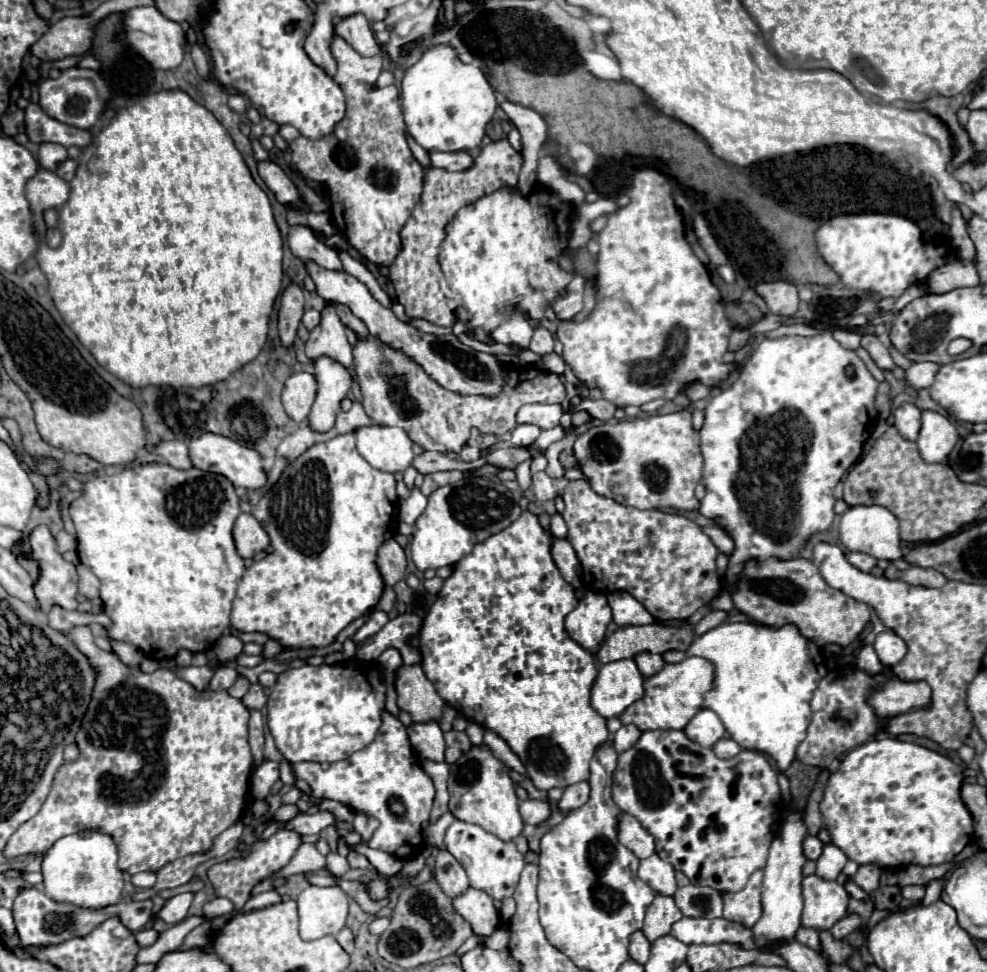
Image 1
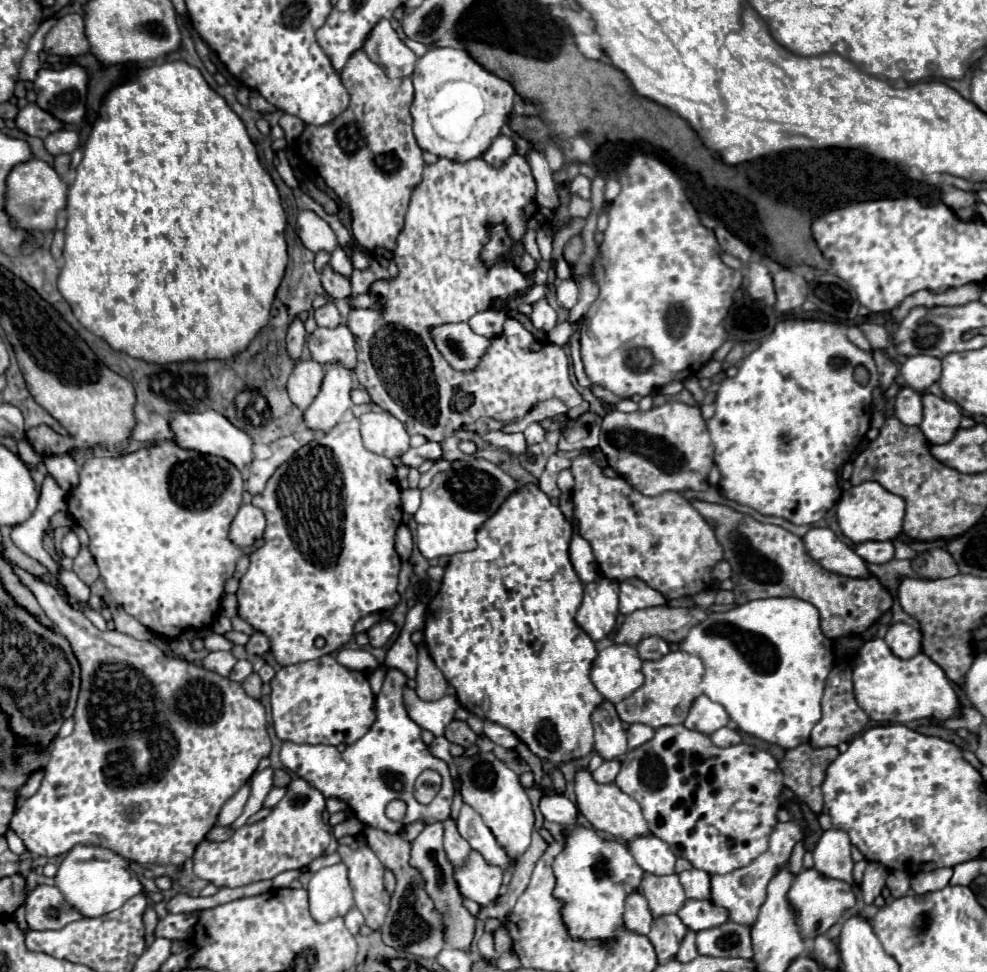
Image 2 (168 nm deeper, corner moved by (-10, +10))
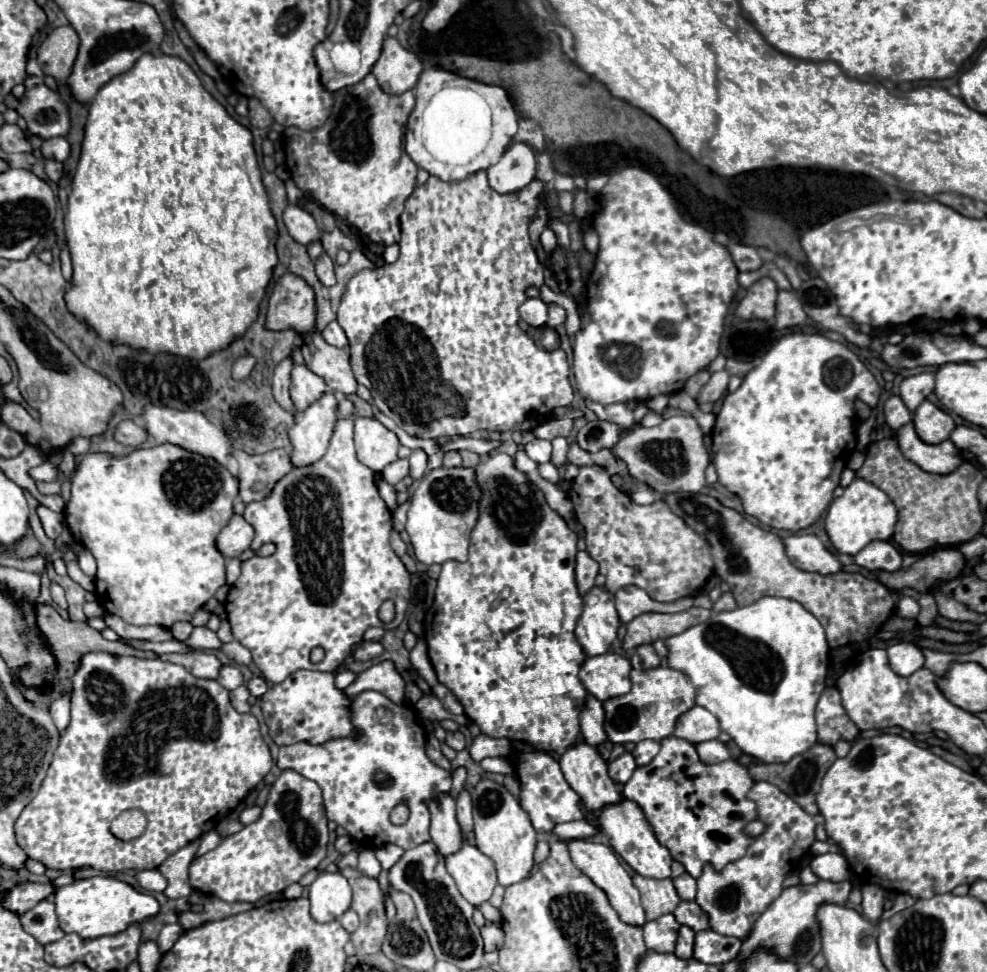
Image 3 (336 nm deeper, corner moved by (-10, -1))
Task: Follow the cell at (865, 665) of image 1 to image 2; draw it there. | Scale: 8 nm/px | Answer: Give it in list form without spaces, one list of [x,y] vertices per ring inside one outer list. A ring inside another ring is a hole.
[[[882,639],[864,643],[854,663],[852,681],[856,701],[874,721],[908,723],[912,719],[928,719],[932,715],[938,719],[960,715],[958,695],[936,663],[932,663],[924,653],[918,653],[912,659],[900,659]]]

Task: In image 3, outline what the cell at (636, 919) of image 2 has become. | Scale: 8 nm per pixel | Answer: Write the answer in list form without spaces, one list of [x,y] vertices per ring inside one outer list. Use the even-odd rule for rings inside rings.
[[[572,838],[572,840],[566,840],[566,846],[568,846],[568,852],[570,852],[570,858],[574,862],[576,868],[580,868],[588,878],[592,878],[592,882],[596,886],[600,886],[606,894],[608,894],[608,900],[612,904],[612,908],[620,914],[620,918],[628,924],[636,924],[636,926],[644,926],[646,924],[646,916],[644,916],[644,908],[640,904],[640,892],[636,890],[636,886],[632,884],[632,878],[630,874],[622,868],[622,864],[618,862],[616,854],[612,852],[612,848],[604,846],[604,844],[596,844],[596,842],[590,842],[590,840],[580,840],[580,838]]]

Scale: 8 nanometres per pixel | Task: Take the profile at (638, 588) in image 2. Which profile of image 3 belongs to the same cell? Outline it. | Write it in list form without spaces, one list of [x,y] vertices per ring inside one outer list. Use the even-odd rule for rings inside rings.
[[[628,586],[616,592],[616,610],[624,624],[644,612],[684,612],[688,608],[692,608],[692,598],[680,598],[676,602],[664,604],[652,600],[642,588],[636,586]]]

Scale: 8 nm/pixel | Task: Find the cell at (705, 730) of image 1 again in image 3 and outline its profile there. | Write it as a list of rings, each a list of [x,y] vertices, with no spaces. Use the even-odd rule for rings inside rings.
[[[694,706],[688,712],[684,712],[678,720],[676,720],[676,730],[674,736],[688,740],[692,744],[698,742],[706,742],[706,740],[714,740],[720,734],[720,724],[718,718],[714,714],[710,714],[706,708],[702,706]]]

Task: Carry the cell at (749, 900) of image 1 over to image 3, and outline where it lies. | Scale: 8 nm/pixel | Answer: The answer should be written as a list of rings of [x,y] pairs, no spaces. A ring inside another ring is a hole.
[[[756,782],[750,788],[748,798],[754,800],[756,816],[760,822],[764,822],[766,830],[754,838],[740,860],[726,864],[722,870],[714,870],[710,864],[706,864],[702,874],[696,878],[696,902],[706,912],[710,930],[722,936],[736,936],[740,940],[744,940],[744,936],[748,936],[752,930],[752,920],[756,920],[756,916],[760,916],[760,912],[764,912],[764,908],[776,900],[776,896],[780,896],[782,882],[790,874],[794,862],[816,840],[814,818],[774,784]]]

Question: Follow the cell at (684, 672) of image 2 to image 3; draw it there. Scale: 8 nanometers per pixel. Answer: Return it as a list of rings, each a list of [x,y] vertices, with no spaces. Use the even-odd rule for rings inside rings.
[[[658,666],[650,670],[632,670],[630,672],[632,688],[628,694],[614,696],[602,702],[606,718],[604,718],[604,732],[612,744],[626,744],[626,742],[642,742],[642,740],[664,740],[672,736],[674,724],[680,714],[694,706],[696,690],[692,688],[690,680],[668,666]]]

